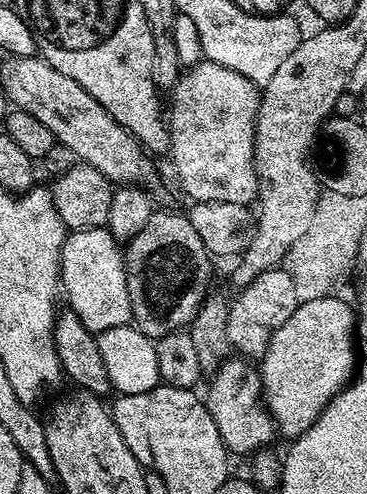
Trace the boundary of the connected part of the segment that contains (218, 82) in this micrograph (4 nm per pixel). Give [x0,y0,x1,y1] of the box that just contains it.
[166,60,261,203]

